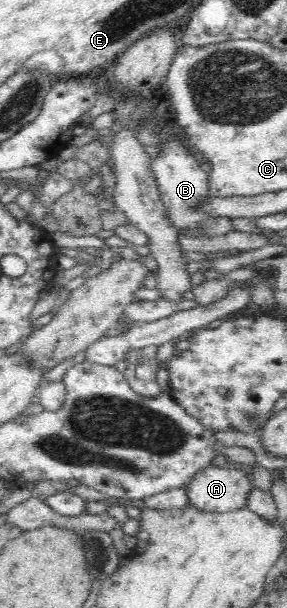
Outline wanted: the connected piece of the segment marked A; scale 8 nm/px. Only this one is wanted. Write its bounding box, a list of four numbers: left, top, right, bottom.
[184,465,254,513]

